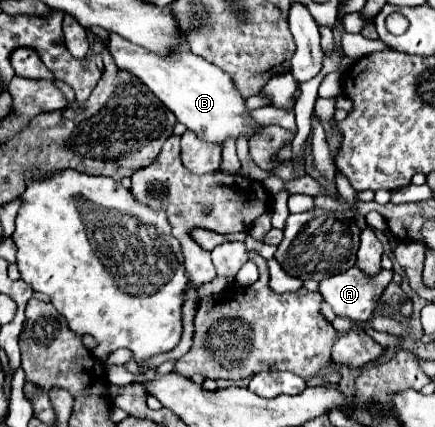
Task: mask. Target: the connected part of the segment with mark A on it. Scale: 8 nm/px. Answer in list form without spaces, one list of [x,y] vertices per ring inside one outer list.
[[[352,267],[350,271],[324,277],[318,283],[318,293],[336,315],[350,317],[354,321],[366,321],[372,317],[372,301],[384,293],[390,281],[390,269],[382,269],[376,277],[366,277],[358,267]]]

